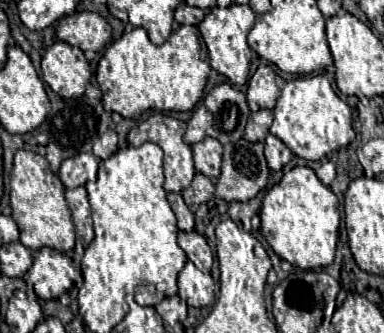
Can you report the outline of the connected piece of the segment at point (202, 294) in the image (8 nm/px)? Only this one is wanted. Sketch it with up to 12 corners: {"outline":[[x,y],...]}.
{"outline":[[191,261],[178,277],[178,296],[189,307],[215,299],[215,281]]}

